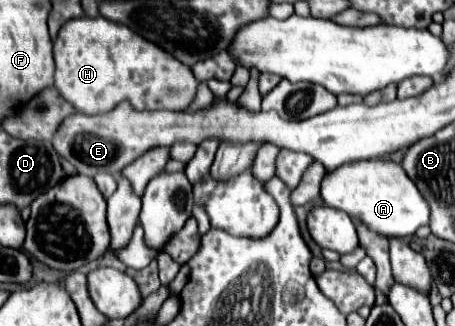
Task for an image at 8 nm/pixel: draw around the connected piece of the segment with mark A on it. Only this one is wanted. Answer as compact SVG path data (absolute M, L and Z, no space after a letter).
M392 159L354 161L328 171L322 179L320 195L328 207L348 213L354 223L362 223L380 235L414 235L414 231L428 225L430 219L430 209L424 197L420 197L420 191L412 185L412 179L404 173L402 165Z

